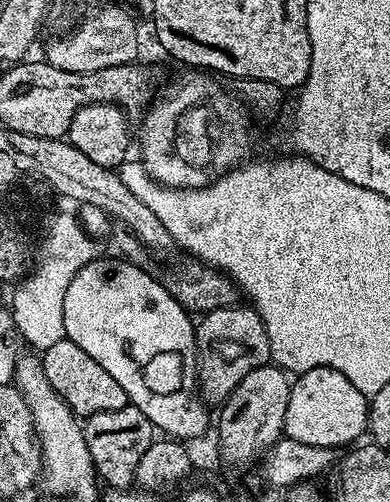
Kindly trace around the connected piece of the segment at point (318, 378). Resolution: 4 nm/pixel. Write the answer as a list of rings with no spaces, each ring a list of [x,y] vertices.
[[[326,366],[296,375],[289,392],[284,437],[319,448],[342,448],[356,443],[369,425],[370,399],[343,372]]]

